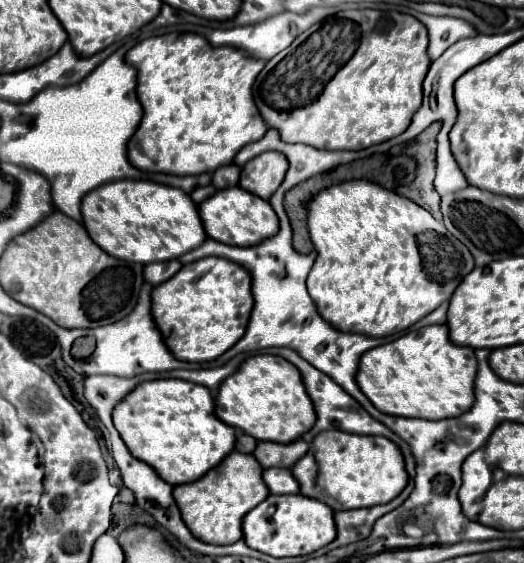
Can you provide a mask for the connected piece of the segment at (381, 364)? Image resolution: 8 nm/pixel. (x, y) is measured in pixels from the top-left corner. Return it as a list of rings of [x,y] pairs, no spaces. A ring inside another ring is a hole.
[[[428,325],[366,351],[360,359],[356,381],[382,413],[418,419],[448,419],[472,407],[476,373],[478,361],[474,349],[454,345],[448,337],[448,325]]]

